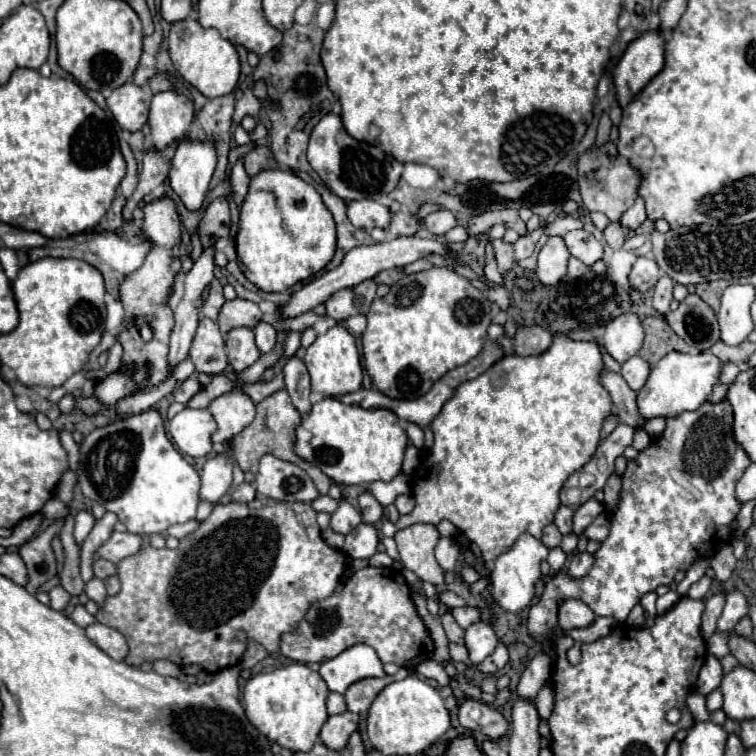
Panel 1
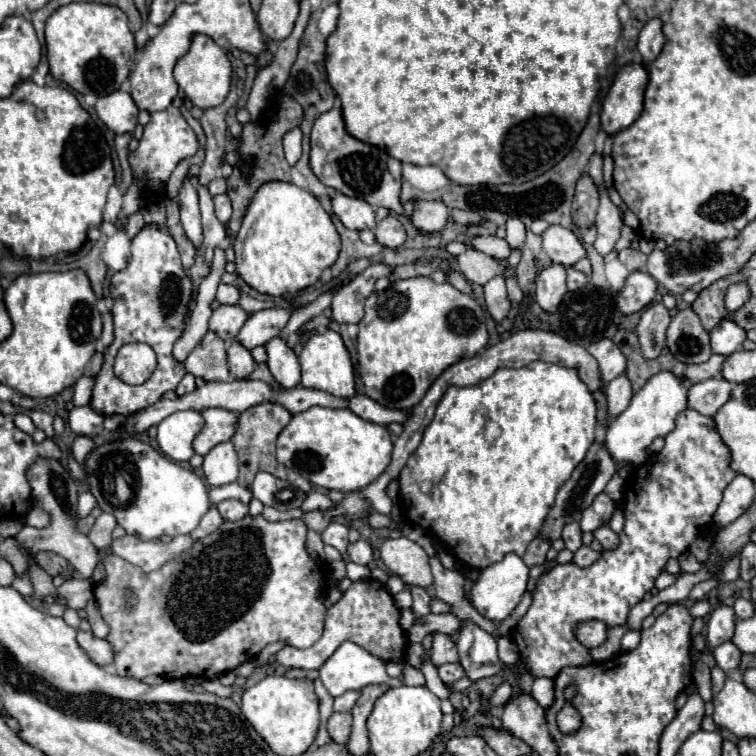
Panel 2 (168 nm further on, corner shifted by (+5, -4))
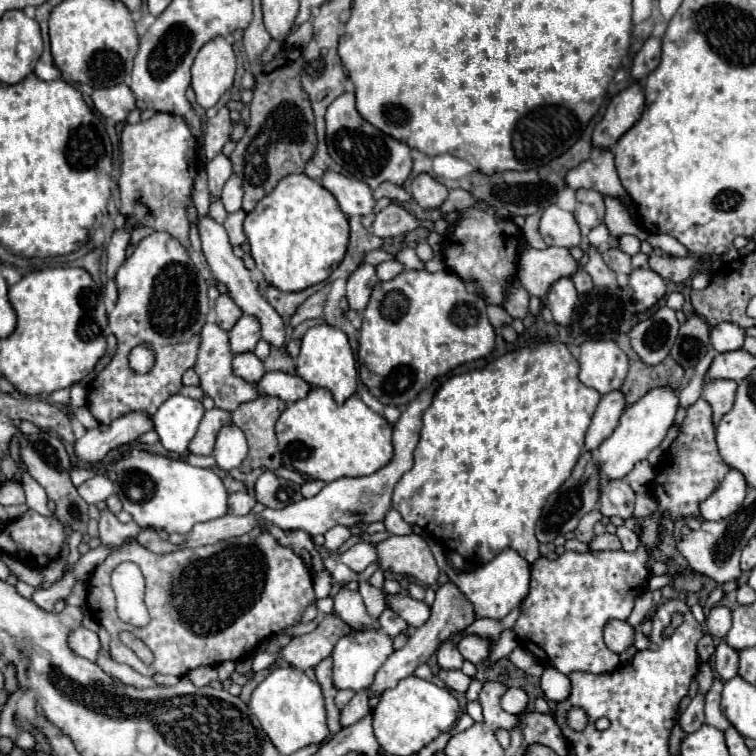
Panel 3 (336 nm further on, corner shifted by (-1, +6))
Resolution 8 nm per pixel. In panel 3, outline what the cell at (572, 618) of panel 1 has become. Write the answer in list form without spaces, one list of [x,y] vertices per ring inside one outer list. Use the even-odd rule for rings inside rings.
[[[610,620],[604,628],[604,642],[612,652],[622,654],[634,644],[634,628],[622,620]]]

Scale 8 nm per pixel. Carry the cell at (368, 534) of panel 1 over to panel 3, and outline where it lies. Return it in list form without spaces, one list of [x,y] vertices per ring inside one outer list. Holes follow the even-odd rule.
[[[360,542],[354,544],[350,550],[346,550],[344,554],[338,556],[338,560],[342,564],[346,564],[350,570],[354,572],[364,572],[366,566],[370,566],[372,562],[376,562],[376,554],[374,554],[374,546],[368,542]]]

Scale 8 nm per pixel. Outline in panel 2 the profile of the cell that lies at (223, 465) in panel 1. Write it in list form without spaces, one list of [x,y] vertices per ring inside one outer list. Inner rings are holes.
[[[222,442],[214,446],[202,464],[208,486],[224,486],[236,480],[238,476],[238,456],[232,448],[232,442]]]

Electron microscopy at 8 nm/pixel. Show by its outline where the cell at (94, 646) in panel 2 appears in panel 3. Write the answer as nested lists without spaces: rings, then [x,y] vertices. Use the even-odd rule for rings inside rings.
[[[80,626],[68,634],[68,646],[74,654],[78,654],[90,662],[94,662],[98,652],[100,652],[98,634],[92,630],[86,630],[84,626]]]

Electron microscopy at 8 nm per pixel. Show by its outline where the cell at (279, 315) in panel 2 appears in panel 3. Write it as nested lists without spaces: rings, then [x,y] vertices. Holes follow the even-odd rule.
[[[242,316],[234,328],[228,332],[230,336],[230,350],[232,354],[242,354],[242,352],[252,352],[256,342],[260,340],[260,330],[258,330],[258,322],[254,322],[254,318],[246,318]]]

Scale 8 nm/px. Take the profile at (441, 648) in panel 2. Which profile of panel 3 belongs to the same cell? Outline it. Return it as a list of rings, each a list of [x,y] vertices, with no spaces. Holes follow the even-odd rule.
[[[452,642],[442,644],[442,646],[438,648],[438,652],[436,652],[436,658],[438,658],[438,666],[440,666],[442,670],[460,670],[462,664],[464,664],[462,654],[458,652],[456,644],[452,644]]]

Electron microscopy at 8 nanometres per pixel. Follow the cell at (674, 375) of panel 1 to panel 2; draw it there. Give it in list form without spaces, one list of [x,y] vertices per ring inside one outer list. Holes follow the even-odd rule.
[[[662,370],[654,374],[638,392],[634,392],[628,408],[620,416],[610,420],[606,438],[604,438],[604,444],[618,466],[626,462],[632,462],[632,464],[646,462],[648,458],[646,448],[650,446],[650,442],[658,436],[666,436],[668,432],[672,432],[676,414],[688,408],[688,390],[690,390],[690,382],[686,378],[676,376],[674,372]]]

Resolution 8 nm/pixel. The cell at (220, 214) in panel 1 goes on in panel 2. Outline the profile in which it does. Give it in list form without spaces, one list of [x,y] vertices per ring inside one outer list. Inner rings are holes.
[[[226,194],[214,196],[214,210],[216,210],[216,218],[218,218],[222,224],[228,224],[230,214],[232,214],[232,206],[230,206],[230,200],[228,200]]]

